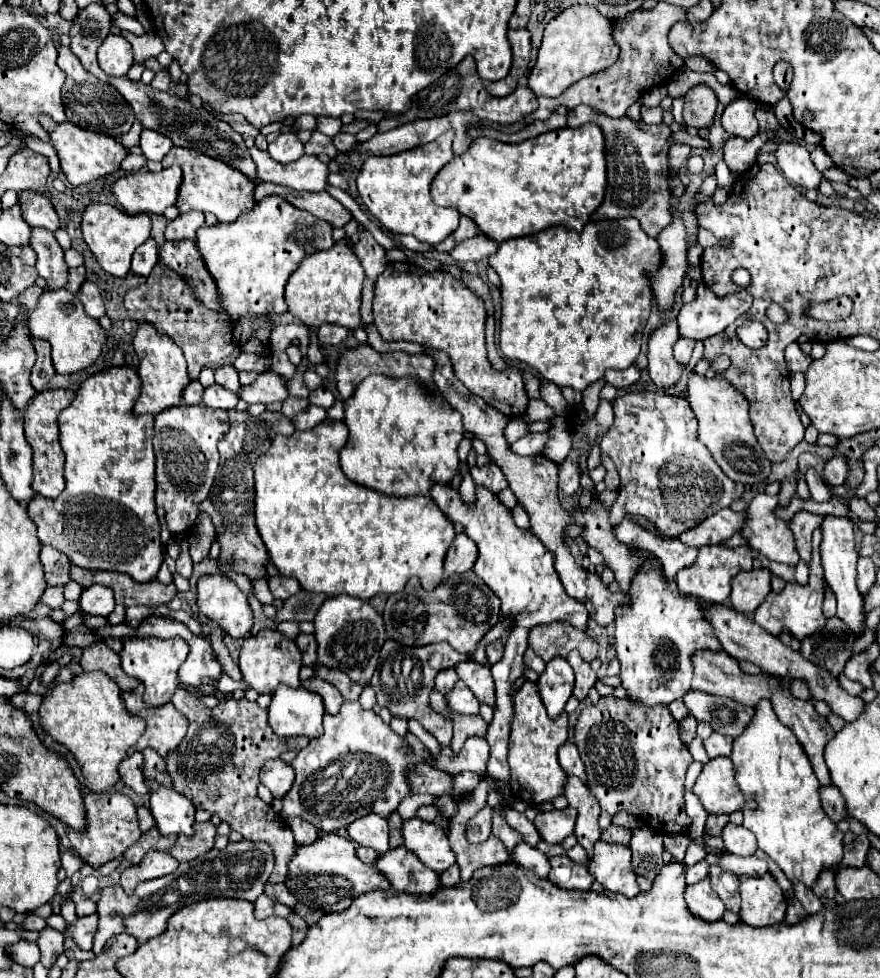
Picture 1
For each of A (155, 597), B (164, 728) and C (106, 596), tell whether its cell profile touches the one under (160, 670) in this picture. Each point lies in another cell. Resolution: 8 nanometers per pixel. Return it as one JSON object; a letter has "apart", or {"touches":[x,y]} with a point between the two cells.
{"A":"apart","B":{"touches":[150,704]},"C":"apart"}

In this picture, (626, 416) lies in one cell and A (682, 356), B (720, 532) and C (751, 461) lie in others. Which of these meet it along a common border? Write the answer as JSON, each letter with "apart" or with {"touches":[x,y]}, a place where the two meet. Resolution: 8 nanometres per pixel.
{"A":"apart","B":{"touches":[702,520]},"C":{"touches":[706,446]}}

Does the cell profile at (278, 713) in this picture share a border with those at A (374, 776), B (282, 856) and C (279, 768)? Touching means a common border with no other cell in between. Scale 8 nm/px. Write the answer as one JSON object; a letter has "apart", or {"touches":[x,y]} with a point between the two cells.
{"A":{"touches":[322,728]},"B":{"touches":[271,727]},"C":"apart"}

